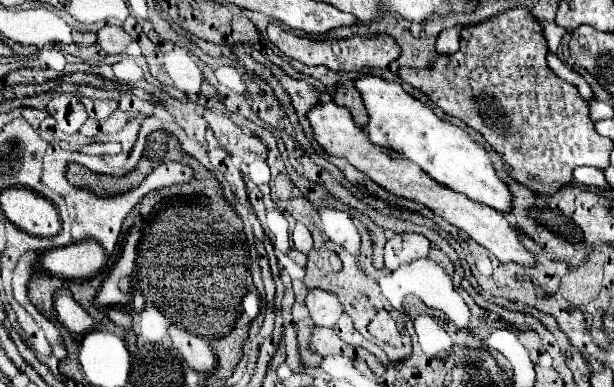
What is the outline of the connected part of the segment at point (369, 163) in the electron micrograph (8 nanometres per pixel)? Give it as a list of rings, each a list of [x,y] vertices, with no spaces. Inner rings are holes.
[[[321,102],[307,112],[307,120],[311,122],[315,142],[321,146],[321,150],[325,154],[345,158],[353,168],[357,168],[359,172],[369,176],[375,184],[389,190],[391,194],[423,204],[425,208],[429,208],[431,212],[435,212],[437,216],[441,216],[443,220],[453,224],[455,228],[467,232],[477,244],[485,246],[493,256],[497,256],[499,262],[503,262],[503,264],[519,262],[525,266],[535,264],[533,254],[523,246],[519,232],[515,228],[511,228],[505,214],[501,214],[493,208],[487,208],[485,204],[477,204],[477,202],[469,200],[467,196],[461,196],[459,192],[453,192],[451,188],[437,184],[435,180],[425,176],[425,172],[421,172],[421,168],[417,168],[417,164],[405,160],[405,156],[399,156],[397,152],[389,152],[387,148],[381,148],[381,146],[373,146],[373,142],[365,136],[365,130],[361,130],[359,126],[353,124],[349,110],[337,106],[335,102]]]

